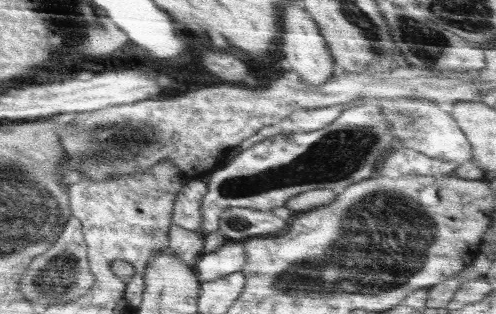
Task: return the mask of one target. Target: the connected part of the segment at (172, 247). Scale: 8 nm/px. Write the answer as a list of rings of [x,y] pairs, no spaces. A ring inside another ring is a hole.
[[[171,223],[168,231],[167,250],[176,254],[180,262],[193,266],[203,254],[204,236],[199,230],[186,230],[178,224]]]

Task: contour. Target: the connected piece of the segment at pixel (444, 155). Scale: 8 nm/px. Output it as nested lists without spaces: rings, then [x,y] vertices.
[[[396,98],[396,100],[377,100],[382,109],[384,119],[388,121],[392,133],[396,135],[401,144],[412,150],[421,152],[430,158],[444,160],[444,162],[456,162],[458,165],[472,160],[472,145],[466,135],[460,130],[452,116],[444,112],[438,105],[428,100],[418,98]]]

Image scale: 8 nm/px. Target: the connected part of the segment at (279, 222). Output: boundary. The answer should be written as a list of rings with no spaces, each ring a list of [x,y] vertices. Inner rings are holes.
[[[230,207],[220,214],[219,230],[228,240],[244,240],[252,236],[282,234],[289,222],[274,216],[272,211],[248,207]]]

